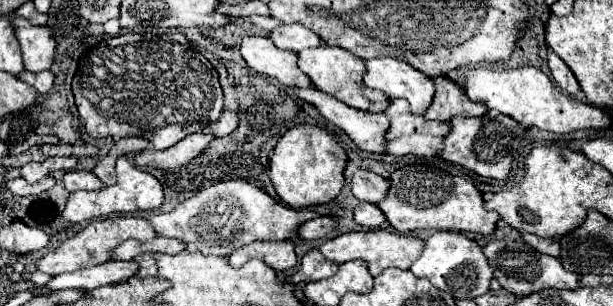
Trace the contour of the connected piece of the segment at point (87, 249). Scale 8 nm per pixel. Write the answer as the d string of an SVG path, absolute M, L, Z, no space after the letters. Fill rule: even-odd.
M107 217L101 221L93 221L89 223L81 233L77 233L75 237L63 241L61 247L45 253L39 261L37 261L37 269L47 273L47 275L59 275L59 273L71 273L77 271L81 267L95 267L101 263L107 263L115 251L117 245L121 245L127 239L137 239L137 241L149 241L155 239L157 231L153 231L153 227L149 227L149 219L145 217Z

